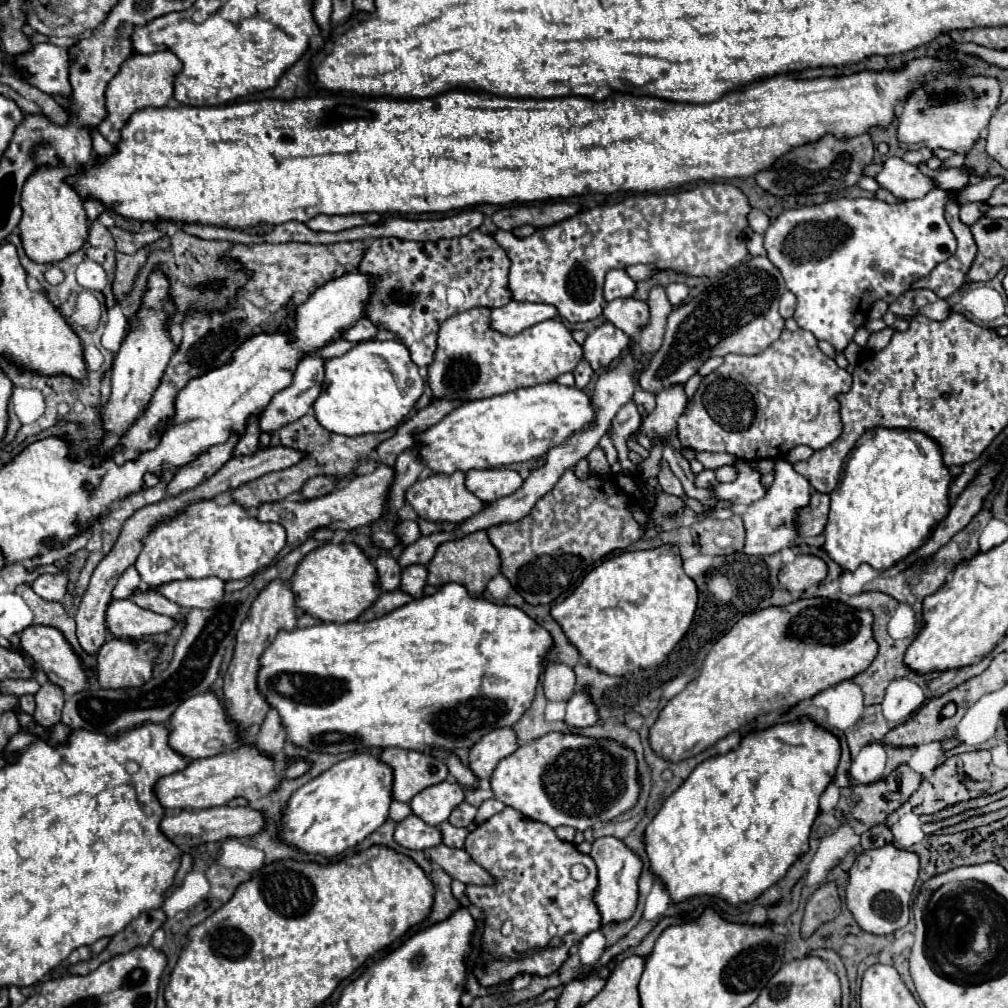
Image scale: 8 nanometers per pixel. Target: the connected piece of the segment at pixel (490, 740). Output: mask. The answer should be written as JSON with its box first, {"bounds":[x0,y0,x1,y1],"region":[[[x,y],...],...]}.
{"bounds":[469,728,517,780],"region":[[[497,728],[485,734],[469,752],[469,768],[479,780],[489,780],[495,766],[517,750],[517,736],[511,728]]]}

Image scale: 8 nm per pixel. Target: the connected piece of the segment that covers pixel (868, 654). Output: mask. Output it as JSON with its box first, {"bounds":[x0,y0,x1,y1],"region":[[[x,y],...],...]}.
{"bounds":[649,598,877,762],"region":[[[809,598],[809,600],[797,600],[793,604],[787,604],[787,606],[773,606],[773,608],[763,608],[761,612],[755,612],[755,614],[749,614],[749,616],[743,616],[725,636],[721,636],[721,640],[717,640],[717,644],[709,650],[709,654],[705,656],[705,660],[701,662],[701,668],[699,672],[693,676],[693,680],[687,684],[687,688],[683,692],[679,692],[677,696],[673,696],[667,706],[659,712],[655,724],[649,728],[649,746],[653,748],[653,752],[657,756],[661,756],[663,760],[667,762],[681,762],[681,760],[687,760],[691,756],[697,756],[699,752],[707,750],[709,746],[713,746],[717,740],[725,738],[727,734],[739,730],[741,726],[753,722],[757,716],[763,716],[763,714],[771,714],[771,712],[779,712],[781,708],[787,708],[787,706],[795,706],[807,698],[813,698],[815,694],[823,692],[825,688],[831,688],[843,680],[851,680],[855,678],[857,674],[865,672],[873,658],[877,656],[877,642],[873,638],[873,614],[869,610],[855,610],[855,608],[849,608],[841,602],[835,602],[835,600],[827,600],[827,598]]]}

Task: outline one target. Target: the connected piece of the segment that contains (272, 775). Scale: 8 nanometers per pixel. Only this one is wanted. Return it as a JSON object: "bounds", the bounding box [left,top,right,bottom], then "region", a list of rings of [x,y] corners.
{"bounds":[153,744,309,810],"region":[[[255,744],[239,746],[227,754],[217,754],[211,758],[193,760],[187,764],[185,770],[163,776],[157,780],[153,792],[159,800],[159,804],[167,810],[205,810],[215,806],[225,806],[233,798],[243,796],[249,802],[255,802],[263,796],[267,796],[271,790],[277,788],[277,784],[283,778],[297,778],[309,770],[309,762],[297,760],[293,764],[287,764],[281,774],[273,770],[273,758],[267,758],[257,752]]]}

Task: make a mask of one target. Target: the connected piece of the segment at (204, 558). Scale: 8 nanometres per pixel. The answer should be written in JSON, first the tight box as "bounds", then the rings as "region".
{"bounds":[135,500,285,586],"region":[[[199,500],[189,504],[189,508],[181,510],[177,516],[161,520],[149,532],[149,536],[143,540],[143,550],[137,556],[135,568],[147,586],[161,586],[173,580],[207,578],[207,576],[217,576],[225,582],[241,580],[267,568],[273,562],[273,558],[283,550],[283,546],[285,546],[285,528],[281,524],[259,522],[255,516],[249,514],[247,508],[243,508],[237,502],[217,504],[215,500]]]}

